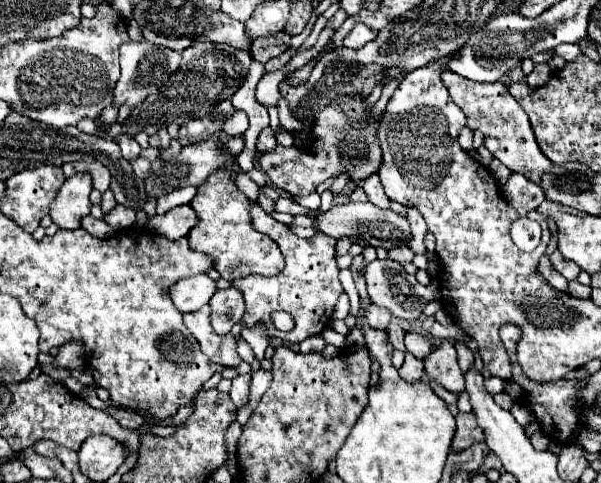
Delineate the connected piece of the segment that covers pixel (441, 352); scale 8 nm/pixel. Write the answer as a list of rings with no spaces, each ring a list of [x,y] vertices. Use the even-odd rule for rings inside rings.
[[[444,340],[422,362],[424,362],[424,372],[432,380],[442,384],[446,390],[454,394],[460,394],[464,390],[464,374],[456,360],[456,348],[450,340]]]

